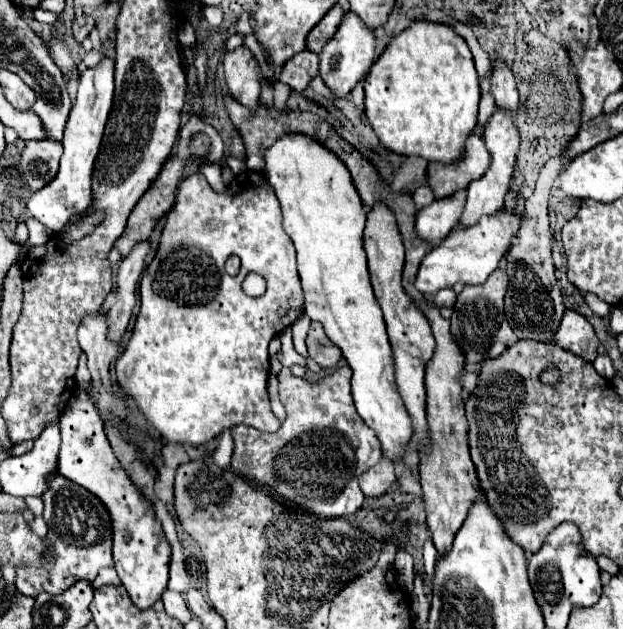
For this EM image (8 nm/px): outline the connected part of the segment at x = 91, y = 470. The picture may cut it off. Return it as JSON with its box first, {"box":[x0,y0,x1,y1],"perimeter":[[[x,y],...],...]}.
{"box":[59,393,171,609],"perimeter":[[[79,393],[71,399],[71,403],[67,403],[67,411],[61,415],[61,437],[63,443],[59,451],[59,475],[85,487],[105,505],[111,517],[113,563],[119,579],[139,609],[151,607],[167,587],[171,545],[163,535],[153,505],[149,499],[145,499],[141,489],[135,487],[129,473],[113,455],[103,421],[99,419],[99,413],[95,411],[87,393]]]}

